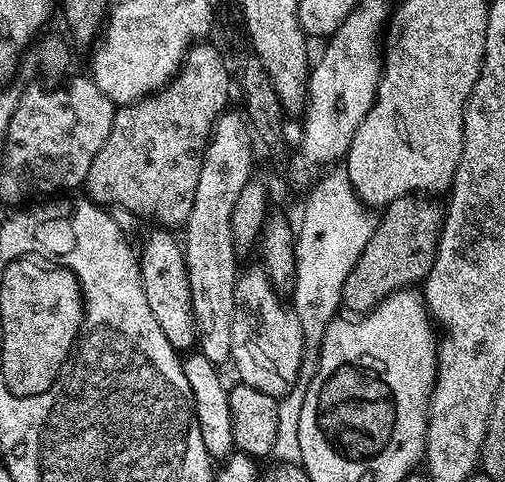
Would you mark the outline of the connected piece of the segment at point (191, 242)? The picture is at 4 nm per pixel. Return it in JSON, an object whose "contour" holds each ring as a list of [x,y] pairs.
{"contour":[[[244,113],[220,114],[199,168],[195,204],[191,204],[191,216],[183,227],[187,280],[191,288],[193,318],[197,322],[197,346],[199,353],[214,364],[230,361],[231,316],[235,312],[233,285],[239,273],[239,254],[233,241],[233,213],[235,200],[239,200],[239,192],[243,192],[243,184],[247,184],[254,173],[253,142],[255,144],[255,138]]]}

